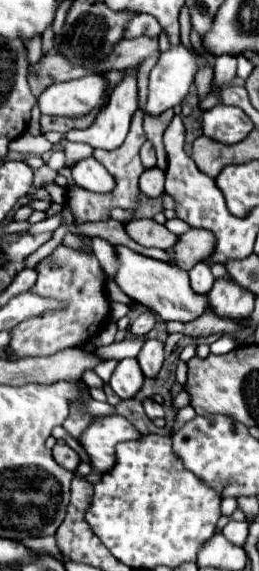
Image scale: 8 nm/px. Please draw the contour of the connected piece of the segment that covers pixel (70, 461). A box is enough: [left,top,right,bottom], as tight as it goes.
[52,445,80,471]

